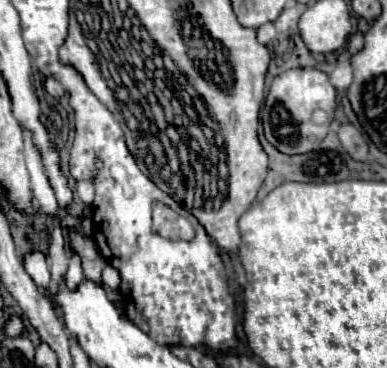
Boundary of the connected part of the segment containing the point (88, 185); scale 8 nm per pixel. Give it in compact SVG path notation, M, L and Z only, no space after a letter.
M88 180L78 182L76 192L78 192L78 196L82 198L82 202L84 202L84 204L90 204L90 202L94 200L94 184L92 184L92 182L88 182Z

